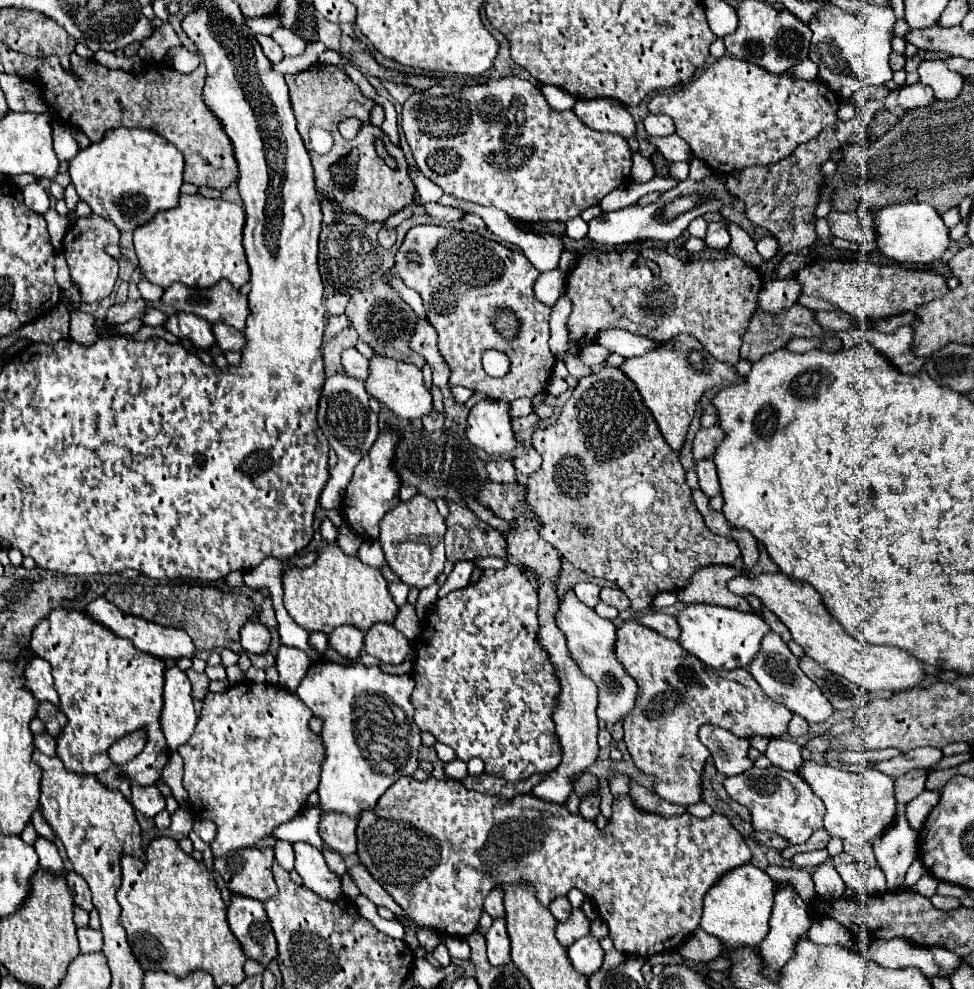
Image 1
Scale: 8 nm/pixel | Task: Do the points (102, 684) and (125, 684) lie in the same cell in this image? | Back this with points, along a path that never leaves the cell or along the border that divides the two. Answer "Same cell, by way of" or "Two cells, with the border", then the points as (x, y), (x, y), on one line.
Same cell, by way of (115, 699)

